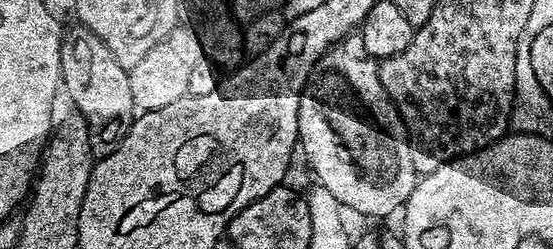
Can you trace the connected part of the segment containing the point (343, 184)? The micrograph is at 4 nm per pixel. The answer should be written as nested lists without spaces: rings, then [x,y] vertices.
[[[361,33],[349,34],[323,52],[322,58],[315,64],[314,70],[311,72],[306,86],[299,96],[298,140],[301,153],[306,153],[306,158],[310,161],[310,166],[314,169],[315,176],[318,177],[315,179],[317,179],[321,186],[328,188],[328,192],[332,192],[332,196],[336,196],[339,207],[346,209],[347,206],[348,209],[355,210],[358,214],[367,214],[370,218],[386,218],[389,214],[394,213],[394,215],[397,215],[405,207],[406,201],[412,196],[414,186],[420,177],[414,170],[414,161],[410,151],[410,135],[406,132],[406,125],[402,122],[400,112],[394,106],[393,100],[388,96],[384,84],[380,84],[378,63],[379,59],[373,58],[368,52],[368,48],[364,48],[364,40]]]

